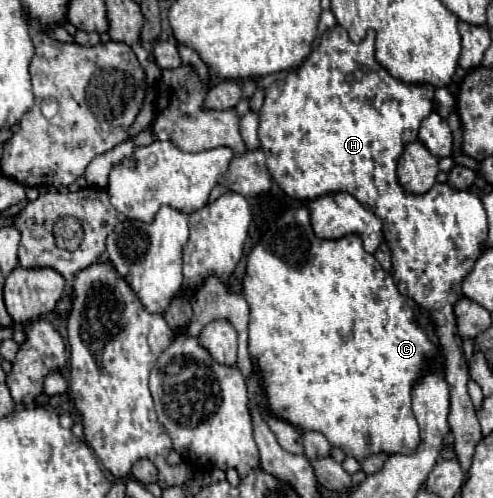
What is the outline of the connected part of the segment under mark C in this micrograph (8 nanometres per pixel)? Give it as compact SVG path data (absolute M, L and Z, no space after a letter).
M297 208L287 210L281 218L281 224L277 226L277 234L271 238L261 238L257 246L247 256L247 274L243 280L243 292L251 308L249 318L249 354L257 362L263 386L267 390L267 404L271 412L287 422L291 422L297 430L315 430L321 432L331 446L337 446L345 452L345 456L353 456L357 462L363 462L367 456L377 452L387 454L413 454L421 442L419 438L419 424L411 412L411 392L413 386L421 380L423 372L431 368L435 358L439 356L439 346L431 342L425 328L419 322L417 316L417 304L406 296L401 296L397 290L397 284L393 282L391 272L383 270L373 254L369 254L363 248L363 242L357 234L343 236L339 240L323 240L317 238L311 230L309 222L309 210Z

